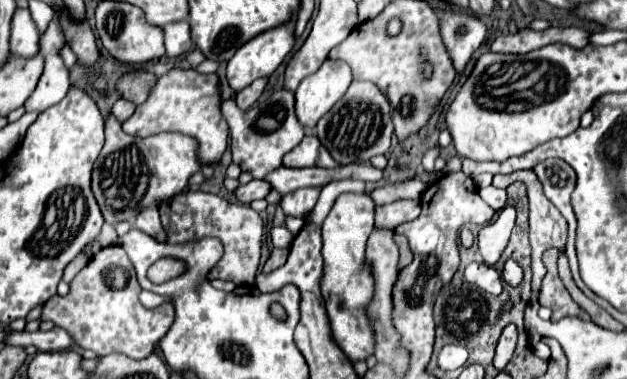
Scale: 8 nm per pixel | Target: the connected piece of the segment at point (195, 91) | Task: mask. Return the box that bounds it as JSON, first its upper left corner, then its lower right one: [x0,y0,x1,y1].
[122,69,228,165]

